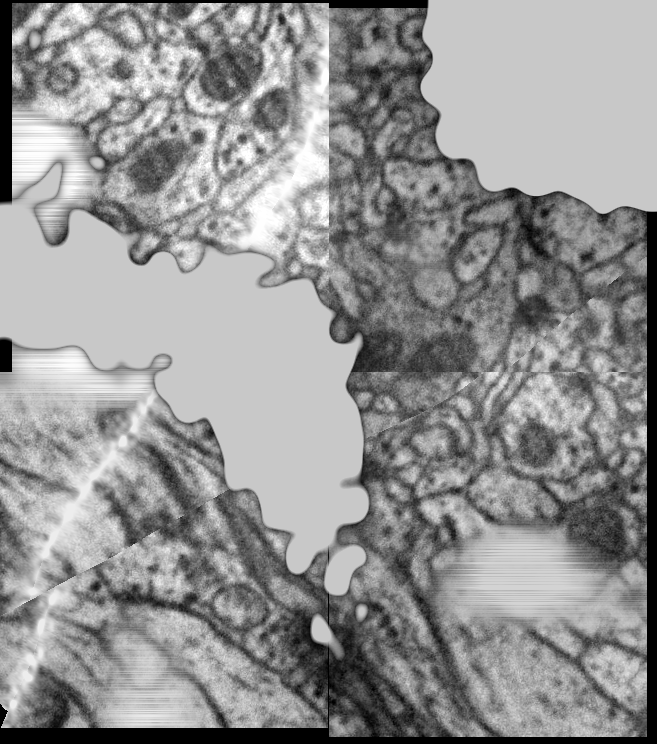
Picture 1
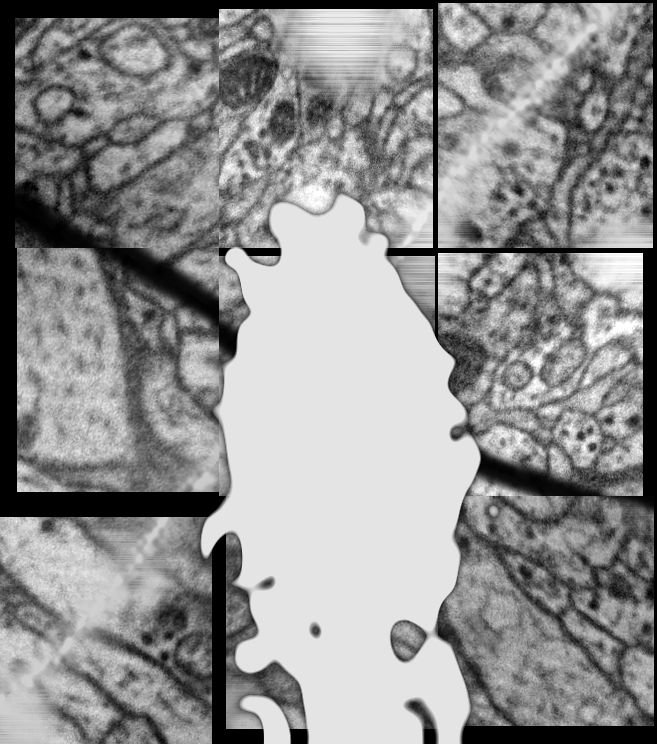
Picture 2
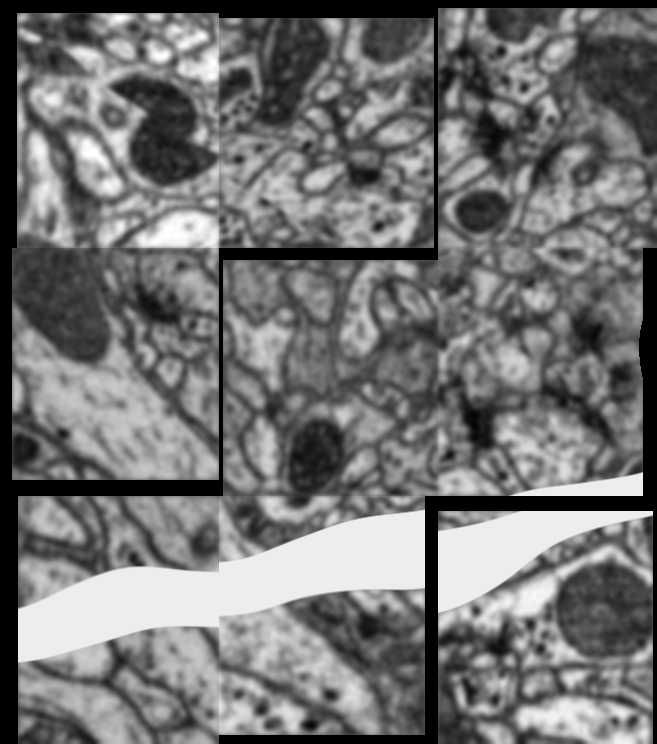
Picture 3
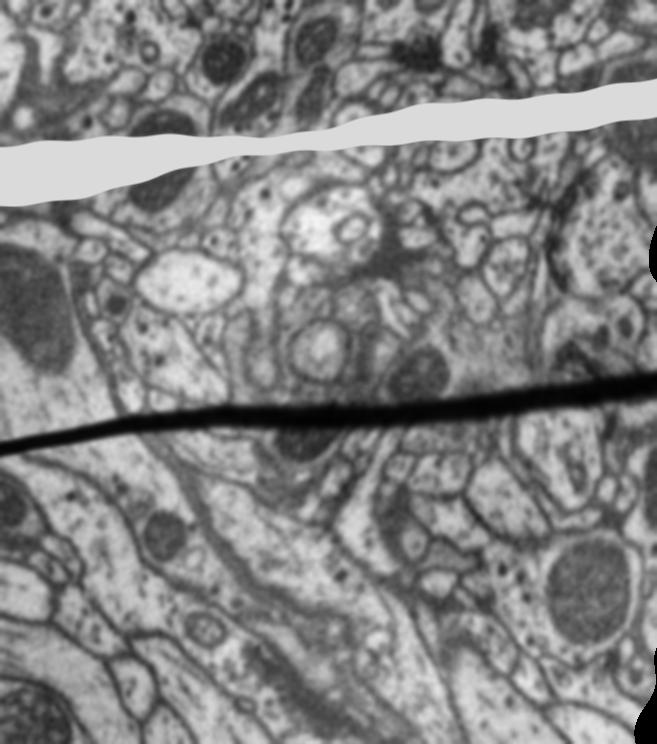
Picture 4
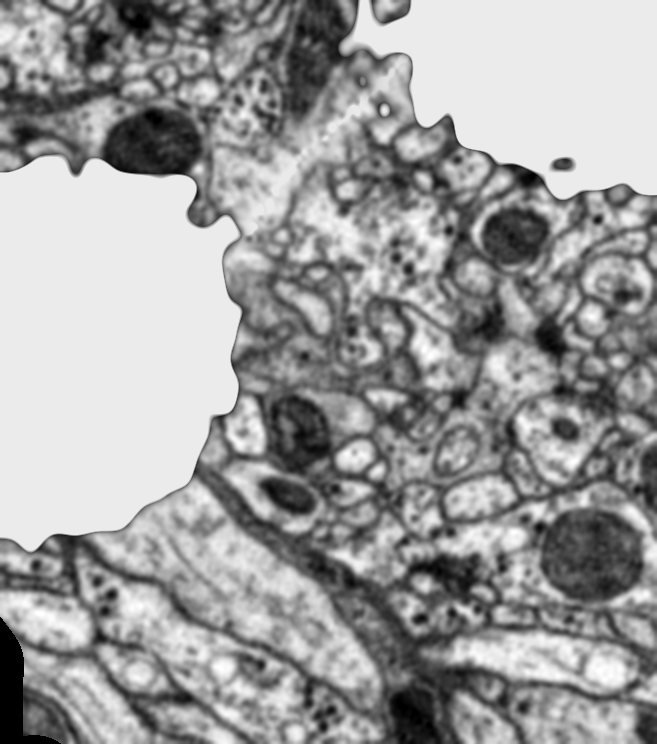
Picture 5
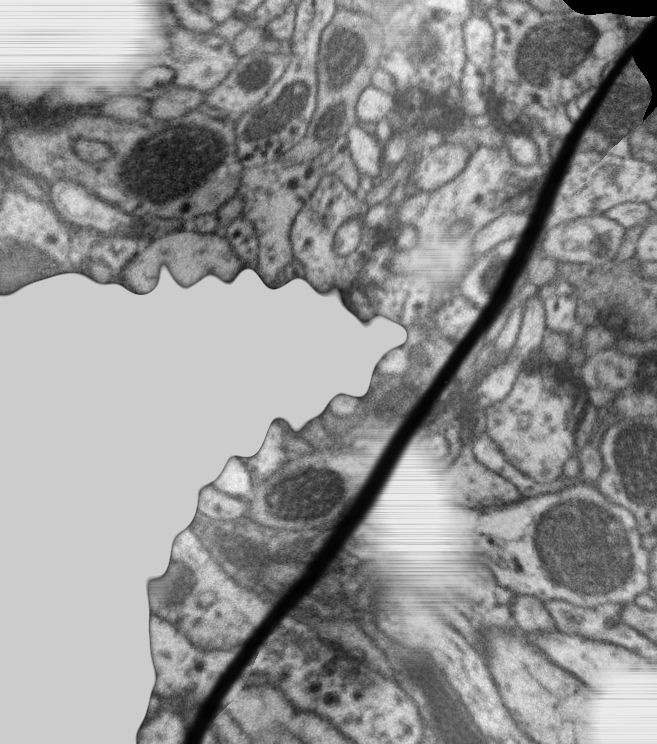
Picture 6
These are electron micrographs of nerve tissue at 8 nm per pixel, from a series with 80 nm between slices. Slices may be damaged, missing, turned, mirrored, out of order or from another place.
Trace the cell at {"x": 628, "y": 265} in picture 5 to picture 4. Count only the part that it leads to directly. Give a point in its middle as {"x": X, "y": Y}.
{"x": 618, "y": 325}

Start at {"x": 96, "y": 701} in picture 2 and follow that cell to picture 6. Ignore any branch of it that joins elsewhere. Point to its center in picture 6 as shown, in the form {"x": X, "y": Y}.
{"x": 164, "y": 740}

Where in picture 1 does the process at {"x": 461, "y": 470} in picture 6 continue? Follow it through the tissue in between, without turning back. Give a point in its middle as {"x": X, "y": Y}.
{"x": 509, "y": 498}

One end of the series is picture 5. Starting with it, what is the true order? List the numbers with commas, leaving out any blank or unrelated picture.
5, 3, 6, 4, 1, 2

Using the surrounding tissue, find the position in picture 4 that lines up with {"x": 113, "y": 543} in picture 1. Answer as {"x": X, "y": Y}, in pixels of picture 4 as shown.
{"x": 127, "y": 547}

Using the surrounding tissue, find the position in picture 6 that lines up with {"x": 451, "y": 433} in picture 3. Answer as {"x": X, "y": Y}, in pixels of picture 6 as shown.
{"x": 452, "y": 431}

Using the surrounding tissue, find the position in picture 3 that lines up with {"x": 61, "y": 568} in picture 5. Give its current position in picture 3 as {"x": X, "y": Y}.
{"x": 95, "y": 539}

